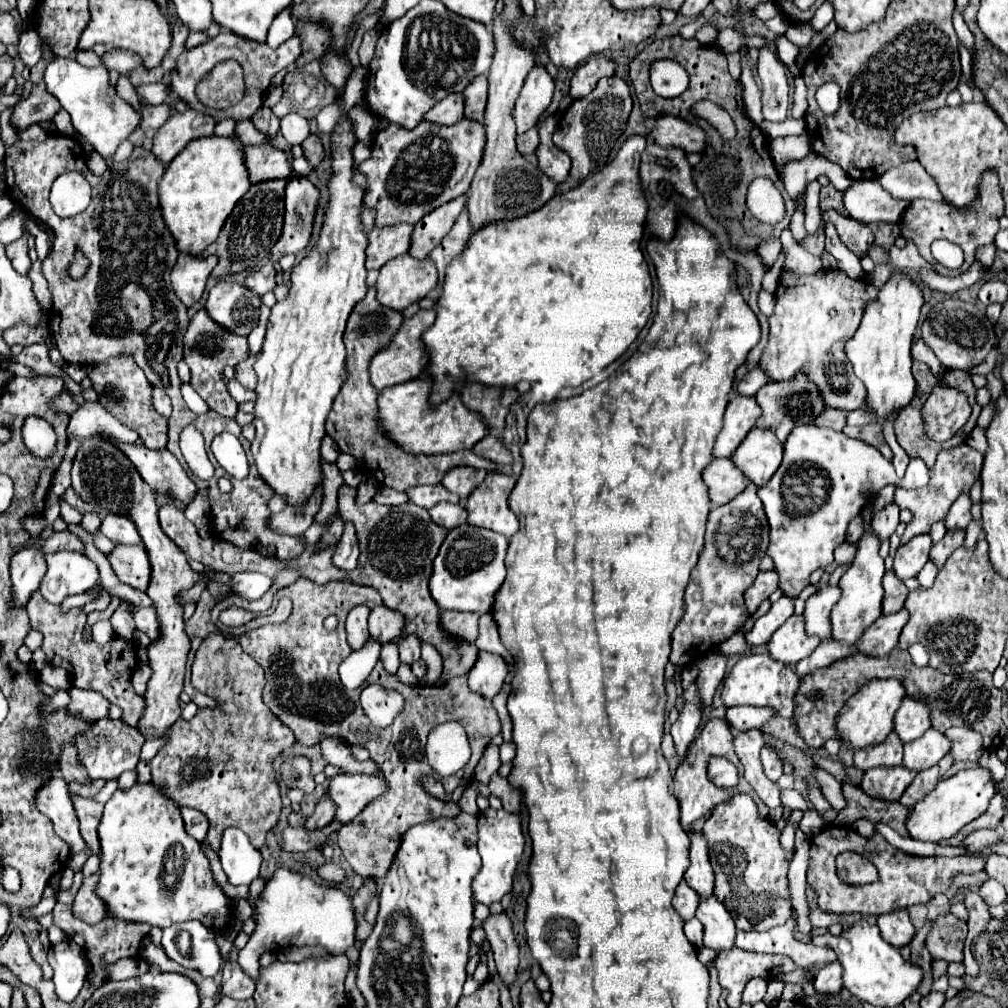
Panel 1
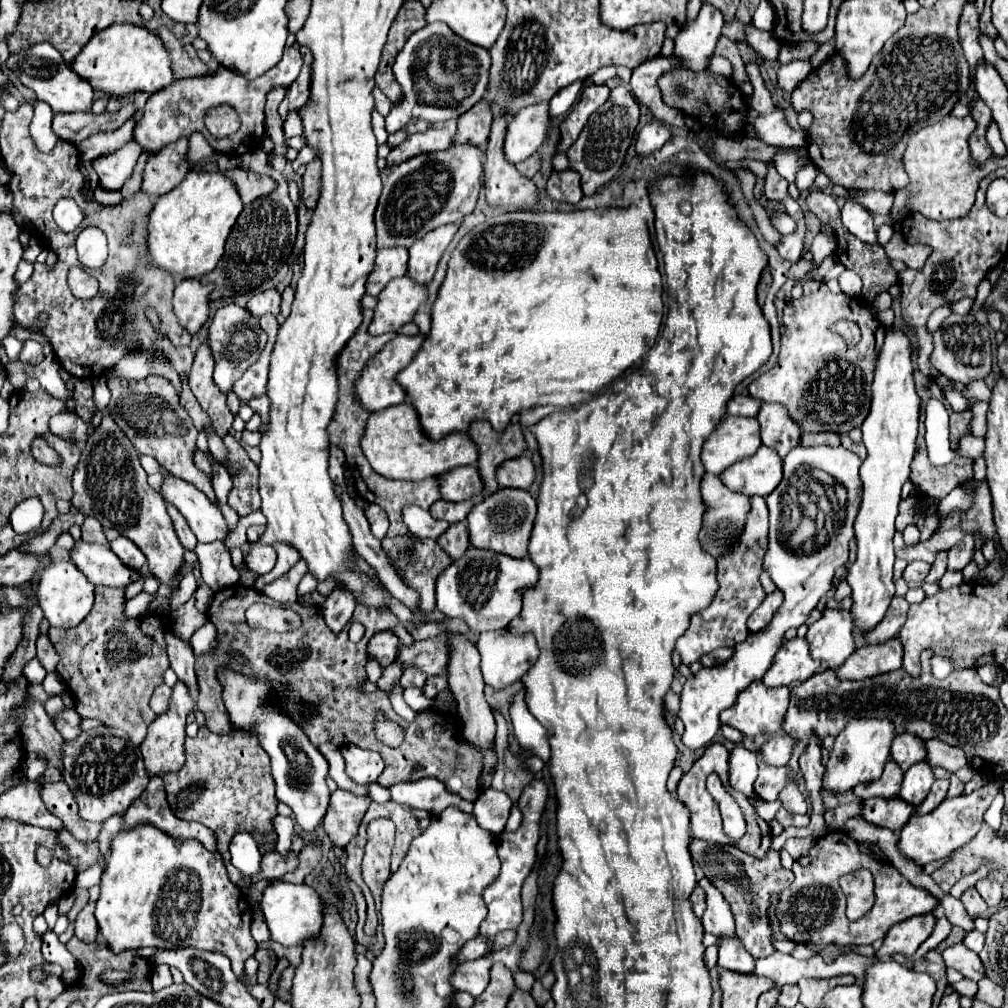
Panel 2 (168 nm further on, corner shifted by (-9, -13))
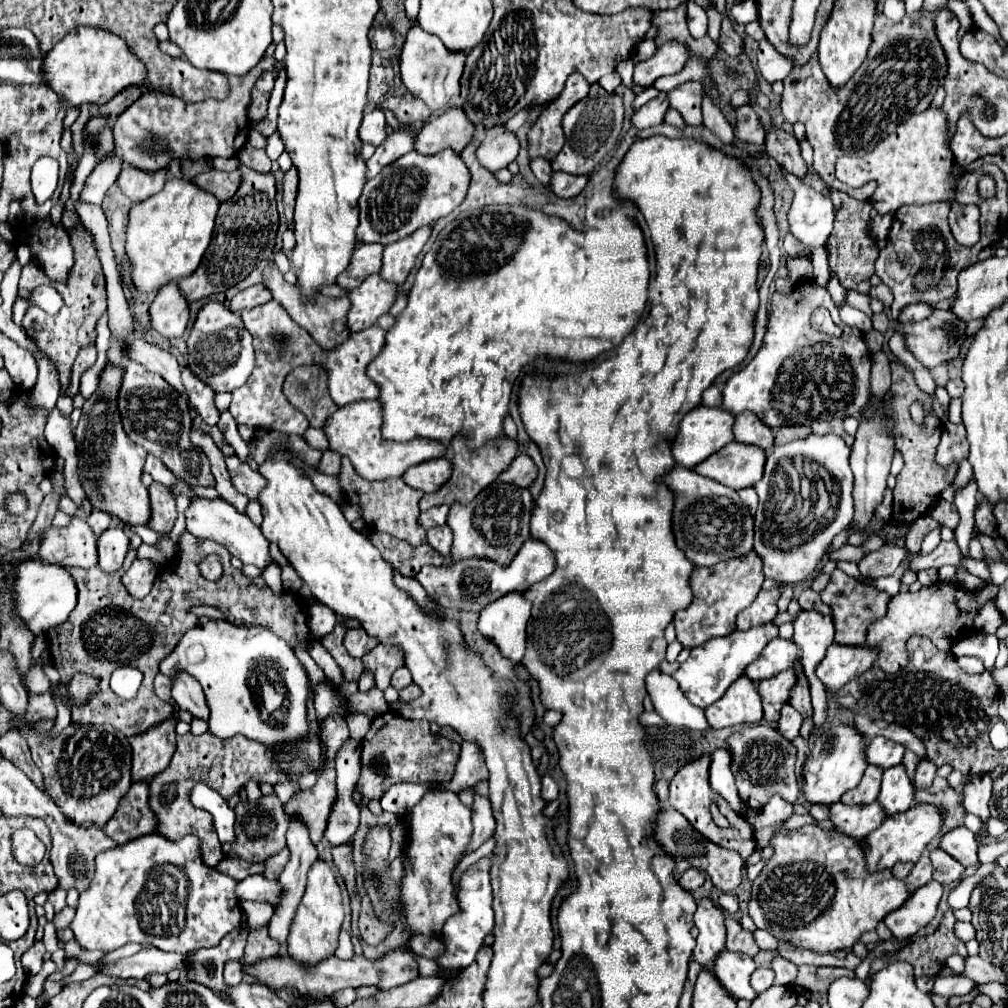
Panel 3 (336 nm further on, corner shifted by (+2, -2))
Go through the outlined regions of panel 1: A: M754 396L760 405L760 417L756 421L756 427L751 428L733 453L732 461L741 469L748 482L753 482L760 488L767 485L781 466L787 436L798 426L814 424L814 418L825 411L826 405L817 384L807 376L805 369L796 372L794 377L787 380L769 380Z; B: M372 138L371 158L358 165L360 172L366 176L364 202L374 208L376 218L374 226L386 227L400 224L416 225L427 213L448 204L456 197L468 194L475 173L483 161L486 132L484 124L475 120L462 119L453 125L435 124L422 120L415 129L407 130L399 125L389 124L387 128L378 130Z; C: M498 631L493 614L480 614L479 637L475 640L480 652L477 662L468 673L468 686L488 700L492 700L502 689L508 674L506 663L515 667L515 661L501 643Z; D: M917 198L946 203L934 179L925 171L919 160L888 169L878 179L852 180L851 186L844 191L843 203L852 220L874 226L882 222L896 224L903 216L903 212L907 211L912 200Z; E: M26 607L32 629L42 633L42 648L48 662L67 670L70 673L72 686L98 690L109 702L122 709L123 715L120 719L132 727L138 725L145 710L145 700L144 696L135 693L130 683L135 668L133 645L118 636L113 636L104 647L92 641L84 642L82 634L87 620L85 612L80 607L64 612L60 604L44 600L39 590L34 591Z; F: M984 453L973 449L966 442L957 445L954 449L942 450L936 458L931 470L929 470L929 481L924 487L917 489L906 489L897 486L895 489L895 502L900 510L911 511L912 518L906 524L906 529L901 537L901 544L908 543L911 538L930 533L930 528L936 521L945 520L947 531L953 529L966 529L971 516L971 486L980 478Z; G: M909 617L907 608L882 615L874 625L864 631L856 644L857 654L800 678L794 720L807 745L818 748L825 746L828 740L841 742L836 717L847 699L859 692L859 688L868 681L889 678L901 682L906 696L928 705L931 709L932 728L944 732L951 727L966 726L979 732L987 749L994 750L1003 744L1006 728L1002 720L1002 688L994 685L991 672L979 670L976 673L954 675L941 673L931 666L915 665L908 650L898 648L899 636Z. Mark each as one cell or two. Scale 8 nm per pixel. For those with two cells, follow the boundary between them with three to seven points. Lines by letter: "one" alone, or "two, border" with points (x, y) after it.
A: two, border (756, 427), (768, 428), (783, 442)
B: one
C: two, border (480, 651), (486, 650), (498, 653), (506, 662)
D: two, border (878, 179), (878, 182), (894, 196), (911, 200)
E: one
F: two, border (968, 493), (963, 492), (950, 505), (943, 517), (944, 519)
G: two, border (897, 648), (893, 648), (884, 656), (875, 656), (862, 651), (858, 652)

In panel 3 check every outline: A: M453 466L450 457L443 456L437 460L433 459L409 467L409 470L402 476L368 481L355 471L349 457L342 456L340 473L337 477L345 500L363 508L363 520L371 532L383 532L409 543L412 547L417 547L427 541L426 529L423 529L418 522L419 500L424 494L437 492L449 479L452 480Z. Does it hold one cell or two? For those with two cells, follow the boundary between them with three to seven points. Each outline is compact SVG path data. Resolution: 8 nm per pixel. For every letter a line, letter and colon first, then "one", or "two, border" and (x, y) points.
A: two, border (402, 475), (402, 478), (410, 486), (419, 488), (424, 493)

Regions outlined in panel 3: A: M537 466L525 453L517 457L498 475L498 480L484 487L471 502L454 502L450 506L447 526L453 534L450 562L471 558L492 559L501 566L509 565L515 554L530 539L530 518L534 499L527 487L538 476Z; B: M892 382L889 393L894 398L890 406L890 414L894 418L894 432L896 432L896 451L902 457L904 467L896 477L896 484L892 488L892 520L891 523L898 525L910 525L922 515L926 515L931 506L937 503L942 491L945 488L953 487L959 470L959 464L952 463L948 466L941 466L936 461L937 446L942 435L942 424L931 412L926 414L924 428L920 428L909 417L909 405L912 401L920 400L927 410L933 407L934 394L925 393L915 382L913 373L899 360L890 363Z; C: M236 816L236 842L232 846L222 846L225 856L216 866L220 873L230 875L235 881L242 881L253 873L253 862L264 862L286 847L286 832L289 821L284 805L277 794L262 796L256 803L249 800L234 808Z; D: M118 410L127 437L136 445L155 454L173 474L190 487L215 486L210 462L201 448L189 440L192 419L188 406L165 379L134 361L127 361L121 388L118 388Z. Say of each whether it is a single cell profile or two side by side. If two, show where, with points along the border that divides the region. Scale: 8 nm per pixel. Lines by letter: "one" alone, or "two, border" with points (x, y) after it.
A: two, border (498, 480), (500, 479), (526, 488)
B: one
C: two, border (225, 857), (236, 855), (252, 862)
D: one

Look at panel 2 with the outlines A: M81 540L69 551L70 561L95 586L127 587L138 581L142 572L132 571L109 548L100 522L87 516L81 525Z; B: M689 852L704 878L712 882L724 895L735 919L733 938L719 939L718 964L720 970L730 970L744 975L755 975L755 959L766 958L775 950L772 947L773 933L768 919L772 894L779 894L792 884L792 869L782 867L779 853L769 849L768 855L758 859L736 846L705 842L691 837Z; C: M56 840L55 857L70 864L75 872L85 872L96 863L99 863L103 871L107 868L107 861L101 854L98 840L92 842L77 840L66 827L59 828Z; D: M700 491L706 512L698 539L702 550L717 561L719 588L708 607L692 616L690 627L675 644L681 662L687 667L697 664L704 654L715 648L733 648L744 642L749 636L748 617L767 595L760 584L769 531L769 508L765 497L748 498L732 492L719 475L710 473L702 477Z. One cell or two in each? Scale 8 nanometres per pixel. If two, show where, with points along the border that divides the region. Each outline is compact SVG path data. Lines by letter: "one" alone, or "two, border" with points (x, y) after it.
A: two, border (81, 540), (95, 542), (108, 545)
B: two, border (734, 936), (743, 947), (754, 959)
C: one
D: two, border (751, 498), (743, 532), (736, 547), (717, 561)

